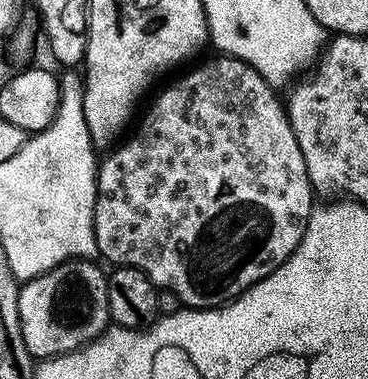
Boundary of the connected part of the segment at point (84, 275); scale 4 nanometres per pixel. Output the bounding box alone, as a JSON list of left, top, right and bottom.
[18,259,111,360]

